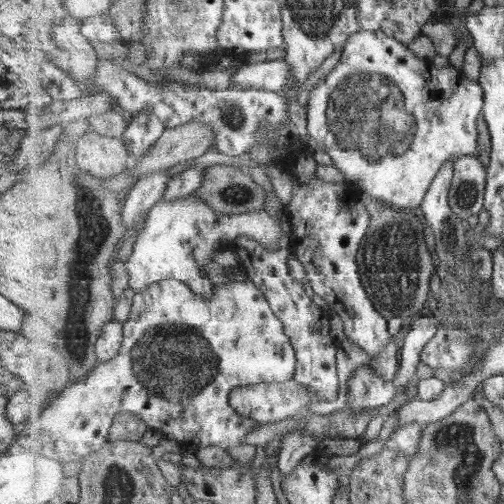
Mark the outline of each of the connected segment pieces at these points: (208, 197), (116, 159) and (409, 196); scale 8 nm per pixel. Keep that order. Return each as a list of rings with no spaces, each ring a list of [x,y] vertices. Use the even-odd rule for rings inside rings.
[[[225,165],[207,168],[201,187],[194,192],[217,214],[225,216],[255,213],[265,208],[265,193],[249,172]]]
[[[83,133],[77,140],[75,152],[79,169],[95,178],[112,179],[125,172],[125,164],[130,164],[130,154],[123,138]]]
[[[361,30],[354,32],[348,41],[344,44],[342,55],[336,66],[332,69],[324,80],[321,80],[312,91],[309,92],[308,98],[308,134],[316,139],[329,154],[336,168],[343,173],[345,179],[352,181],[353,186],[361,194],[369,192],[374,199],[386,202],[387,205],[400,209],[411,209],[418,211],[421,209],[428,194],[429,188],[436,180],[441,170],[450,164],[454,159],[463,155],[477,152],[479,146],[480,131],[478,128],[478,119],[482,116],[484,108],[484,89],[478,81],[473,81],[463,75],[463,71],[451,65],[447,67],[437,67],[427,60],[420,60],[403,44],[393,36],[387,36],[381,31]]]

